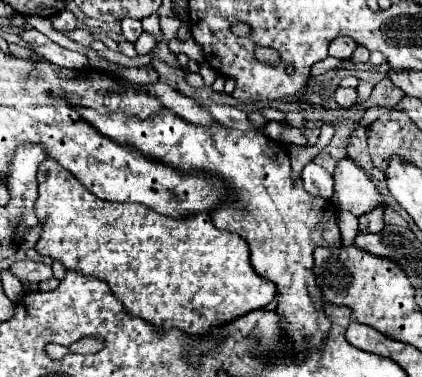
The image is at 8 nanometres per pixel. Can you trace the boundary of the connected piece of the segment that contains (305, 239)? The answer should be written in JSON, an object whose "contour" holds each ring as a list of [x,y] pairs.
{"contour":[[[80,108],[78,112],[100,134],[112,138],[114,142],[134,146],[142,154],[146,154],[148,158],[156,158],[160,162],[166,162],[168,166],[172,166],[180,172],[202,170],[202,172],[210,172],[210,174],[224,178],[224,182],[234,190],[236,202],[230,202],[228,206],[224,204],[216,212],[210,212],[212,222],[218,226],[218,230],[228,230],[228,232],[236,232],[238,236],[242,236],[250,246],[250,264],[252,264],[252,268],[256,268],[256,274],[260,274],[262,278],[272,280],[272,284],[276,284],[276,296],[278,296],[276,312],[284,318],[284,334],[292,342],[292,350],[304,350],[304,352],[306,350],[320,350],[324,338],[328,338],[330,320],[324,314],[326,302],[324,302],[322,290],[318,288],[318,284],[314,280],[312,252],[318,246],[338,248],[342,244],[340,230],[336,224],[338,208],[330,200],[310,196],[304,190],[302,182],[298,182],[298,186],[294,186],[290,158],[288,158],[286,148],[280,142],[276,142],[268,136],[262,136],[262,134],[256,134],[256,132],[230,130],[224,126],[210,126],[210,128],[194,126],[178,116],[172,116],[172,114],[158,114],[158,116],[152,116],[146,120],[138,120],[138,118],[128,118],[124,114],[110,114],[110,116],[98,114],[92,108]]]}

